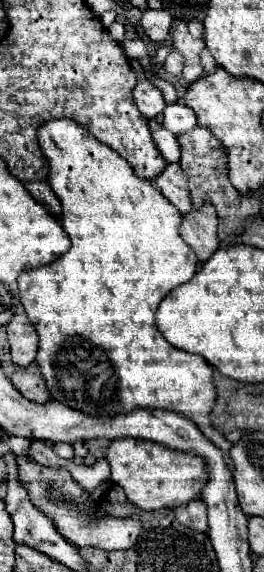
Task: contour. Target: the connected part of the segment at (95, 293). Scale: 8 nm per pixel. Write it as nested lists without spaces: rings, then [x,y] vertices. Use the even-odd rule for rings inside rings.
[[[50,120],[46,122],[44,126],[38,128],[38,142],[40,142],[40,148],[44,152],[44,156],[48,158],[50,162],[50,174],[48,174],[48,184],[52,186],[52,190],[56,192],[56,196],[60,198],[62,202],[62,216],[60,216],[60,222],[62,222],[62,228],[66,230],[66,234],[70,236],[72,240],[72,248],[60,256],[58,260],[50,262],[48,266],[42,266],[40,270],[26,270],[20,274],[18,278],[18,288],[20,288],[20,298],[22,298],[22,306],[30,318],[30,322],[34,324],[38,336],[40,336],[40,348],[38,348],[38,356],[36,356],[36,364],[40,366],[40,372],[46,380],[46,388],[50,392],[50,396],[62,404],[68,404],[70,408],[76,408],[78,412],[88,412],[88,416],[116,416],[116,414],[124,414],[124,412],[130,412],[130,410],[136,410],[136,408],[146,408],[146,410],[170,410],[170,412],[176,412],[176,414],[182,414],[184,418],[192,420],[200,432],[210,438],[212,444],[216,444],[222,452],[224,452],[224,460],[228,464],[228,468],[234,472],[234,464],[232,464],[232,458],[230,458],[230,448],[232,448],[232,442],[226,440],[226,436],[216,430],[212,424],[210,424],[210,412],[216,404],[216,386],[214,386],[214,374],[212,374],[212,368],[208,366],[208,362],[202,358],[202,356],[196,356],[196,354],[188,354],[184,350],[178,350],[174,346],[170,346],[164,336],[160,334],[160,330],[156,328],[156,308],[160,304],[160,300],[172,290],[176,288],[178,284],[184,284],[188,280],[192,280],[192,276],[196,274],[198,270],[198,258],[196,254],[192,252],[192,248],[182,240],[180,236],[180,220],[182,220],[182,214],[174,208],[174,204],[170,204],[162,192],[150,182],[150,180],[142,180],[138,176],[132,174],[132,168],[128,168],[128,162],[118,154],[114,152],[112,148],[104,146],[102,142],[98,142],[92,134],[88,134],[84,128],[80,128],[80,124],[72,122],[72,120]]]

